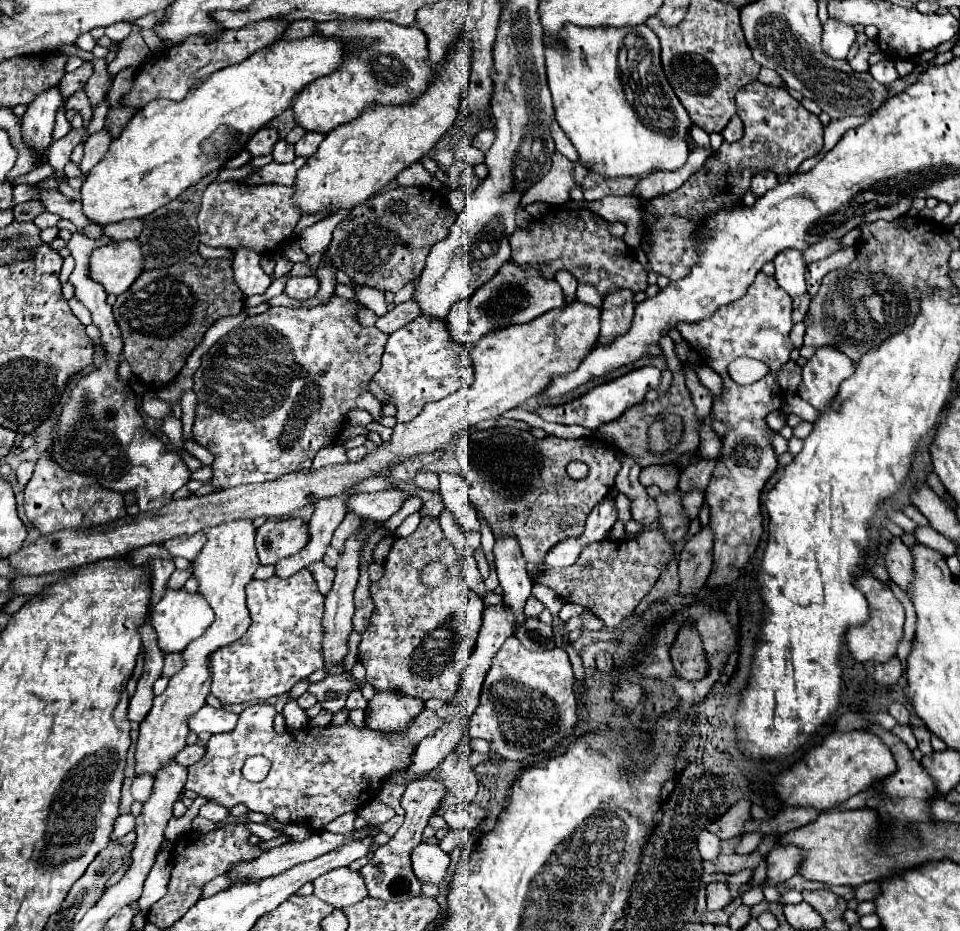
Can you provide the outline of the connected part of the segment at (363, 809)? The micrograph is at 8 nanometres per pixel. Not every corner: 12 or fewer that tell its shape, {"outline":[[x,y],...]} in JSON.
{"outline":[[379,800],[357,808],[367,824],[381,826],[395,810]]}

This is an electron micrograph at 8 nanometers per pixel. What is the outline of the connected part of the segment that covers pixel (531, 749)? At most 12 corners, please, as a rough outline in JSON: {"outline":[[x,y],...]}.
{"outline":[[511,636],[469,736],[513,762],[577,726],[565,650]]}

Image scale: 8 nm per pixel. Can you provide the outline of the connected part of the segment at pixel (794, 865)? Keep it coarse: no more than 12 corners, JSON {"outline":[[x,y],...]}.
{"outline":[[775,846],[767,854],[767,902],[781,904],[777,886],[799,872],[801,850]]}

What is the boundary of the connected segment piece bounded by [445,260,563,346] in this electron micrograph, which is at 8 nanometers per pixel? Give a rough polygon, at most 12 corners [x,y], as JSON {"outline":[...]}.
{"outline":[[505,262],[447,314],[453,342],[563,306],[555,280]]}

